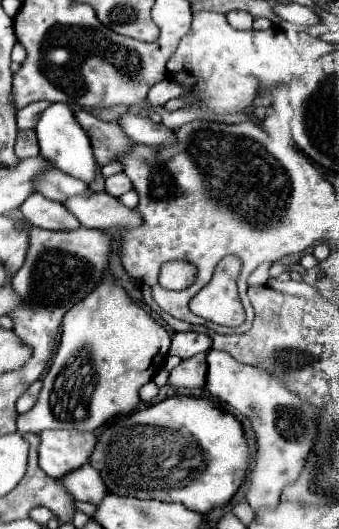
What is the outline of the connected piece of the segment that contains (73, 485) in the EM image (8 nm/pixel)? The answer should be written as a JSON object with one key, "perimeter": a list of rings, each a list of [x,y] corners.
{"perimeter":[[[91,465],[73,469],[67,475],[63,475],[59,481],[69,491],[69,495],[73,495],[73,499],[77,501],[99,503],[107,493],[107,487],[103,485],[101,475]]]}

